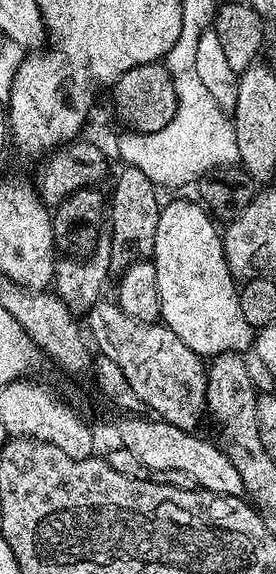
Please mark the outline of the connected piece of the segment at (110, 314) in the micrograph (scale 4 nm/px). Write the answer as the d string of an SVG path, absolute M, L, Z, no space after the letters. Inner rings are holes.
M112 300L97 302L88 311L86 321L87 333L94 346L96 341L97 351L110 356L110 360L122 368L130 388L138 392L138 400L142 400L149 411L153 410L153 415L183 430L197 429L200 417L206 414L204 393L208 371L203 357L188 348L168 326L134 320Z

